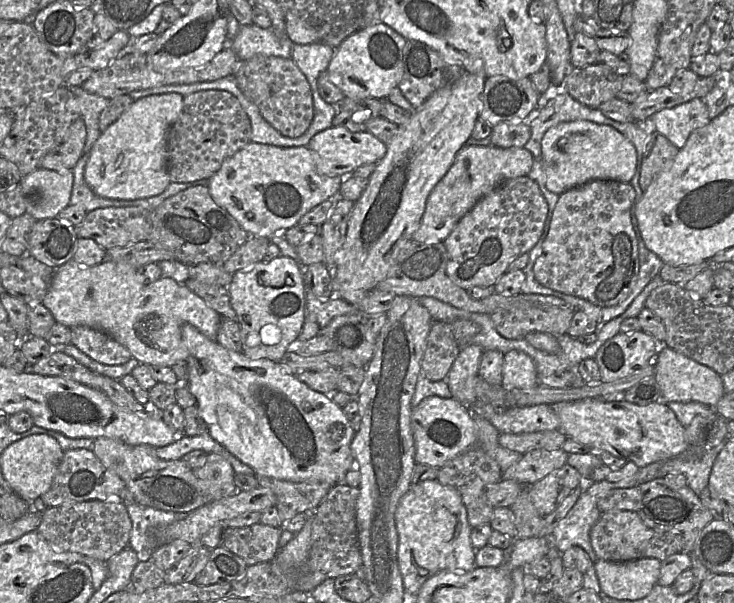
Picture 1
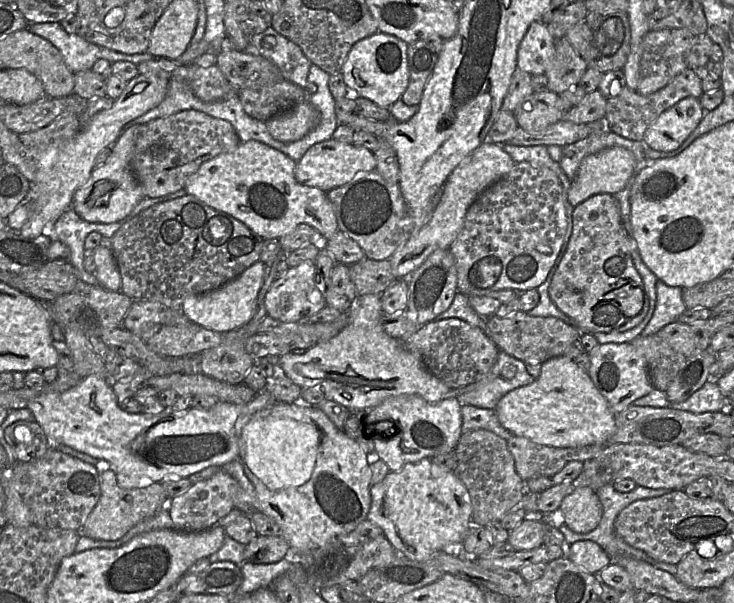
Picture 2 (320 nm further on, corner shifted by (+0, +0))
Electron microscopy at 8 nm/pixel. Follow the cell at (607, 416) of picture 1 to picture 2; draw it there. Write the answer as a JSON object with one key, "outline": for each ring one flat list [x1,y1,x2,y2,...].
{"outline":[[565,355,541,364,541,373,527,386,508,392,495,407,501,425,515,436,551,447,605,444,616,429,616,414,588,372]]}

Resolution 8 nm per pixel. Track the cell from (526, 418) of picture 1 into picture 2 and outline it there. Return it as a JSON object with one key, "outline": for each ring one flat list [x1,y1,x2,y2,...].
{"outline":[[463,405,462,432,466,433,478,429,491,431,506,441,513,436,509,430,501,425,495,409]]}

